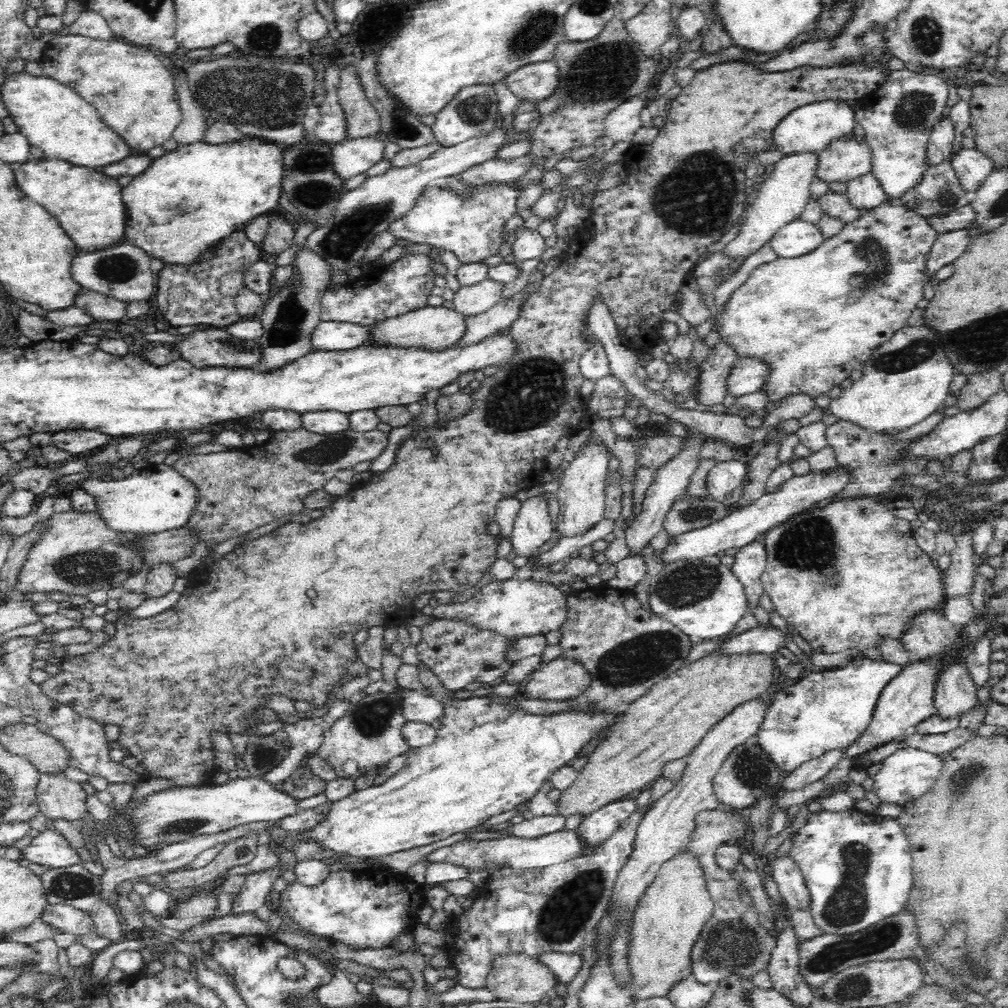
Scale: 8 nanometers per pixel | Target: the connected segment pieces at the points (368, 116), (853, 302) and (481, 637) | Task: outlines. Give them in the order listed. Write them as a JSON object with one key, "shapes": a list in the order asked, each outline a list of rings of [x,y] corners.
{"shapes":[[[[344,64],[344,68],[341,68],[340,84],[336,88],[336,97],[338,97],[338,103],[342,106],[347,119],[349,138],[382,137],[380,116],[368,101],[356,64]]],[[[886,197],[886,200],[880,205],[870,209],[864,209],[860,216],[852,222],[846,222],[834,236],[824,239],[818,245],[818,248],[812,249],[812,252],[804,256],[792,258],[780,258],[764,263],[756,270],[752,271],[746,282],[738,288],[729,298],[726,309],[719,317],[716,316],[720,325],[720,335],[732,341],[738,348],[741,356],[762,356],[772,361],[772,374],[770,380],[766,380],[763,389],[769,392],[770,402],[777,404],[779,398],[782,398],[789,392],[804,392],[812,396],[818,396],[827,393],[833,386],[843,386],[848,383],[848,376],[852,370],[860,370],[864,361],[868,360],[880,344],[887,341],[896,329],[902,328],[912,312],[918,308],[920,300],[924,300],[924,290],[928,282],[928,256],[938,240],[938,229],[932,227],[929,220],[921,216],[916,210],[909,208],[900,197]]],[[[442,618],[428,620],[420,628],[420,640],[416,642],[416,660],[419,670],[429,672],[449,691],[465,689],[468,684],[495,687],[506,680],[515,661],[510,652],[516,644],[516,635],[506,635],[487,626],[461,620]]]]}

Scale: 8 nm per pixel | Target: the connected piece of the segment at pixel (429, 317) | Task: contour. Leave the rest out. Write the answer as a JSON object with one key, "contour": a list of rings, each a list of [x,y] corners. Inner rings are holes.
{"contour":[[[425,306],[414,310],[414,312],[407,312],[402,316],[394,318],[387,318],[382,322],[374,324],[374,335],[376,335],[376,344],[372,346],[421,346],[421,348],[440,350],[440,348],[448,348],[456,345],[468,330],[468,323],[466,323],[467,316],[460,313],[453,308],[446,306]]]}

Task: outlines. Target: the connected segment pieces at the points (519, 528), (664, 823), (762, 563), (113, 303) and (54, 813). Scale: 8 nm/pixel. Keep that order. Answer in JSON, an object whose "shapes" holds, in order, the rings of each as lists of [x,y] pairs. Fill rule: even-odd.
{"shapes":[[[[546,495],[530,496],[520,501],[511,542],[518,556],[527,557],[537,552],[547,540],[552,539],[553,522]]],[[[761,700],[744,704],[736,708],[734,712],[730,712],[724,720],[707,732],[704,740],[686,757],[686,770],[682,782],[678,782],[668,792],[662,794],[656,806],[646,814],[646,818],[638,826],[634,850],[628,862],[617,874],[610,896],[607,898],[607,915],[605,916],[611,920],[611,929],[605,936],[607,970],[609,970],[615,987],[634,1000],[636,998],[630,991],[634,984],[634,973],[630,967],[630,936],[632,936],[632,924],[638,902],[642,900],[644,892],[655,879],[661,864],[670,860],[674,853],[688,846],[692,841],[695,836],[697,814],[701,810],[721,807],[713,795],[713,776],[720,770],[724,759],[736,745],[747,742],[750,736],[759,732],[766,708],[766,704],[762,704]]],[[[764,533],[748,542],[744,547],[734,551],[734,556],[736,560],[734,560],[731,569],[735,576],[743,582],[749,599],[749,607],[758,606],[759,597],[764,592],[761,576],[769,560]]],[[[83,289],[76,300],[76,307],[84,309],[96,320],[125,321],[128,317],[128,301],[121,301],[112,296]]],[[[55,772],[43,773],[38,784],[41,812],[50,820],[80,823],[88,813],[88,794],[82,783],[62,778]]]]}

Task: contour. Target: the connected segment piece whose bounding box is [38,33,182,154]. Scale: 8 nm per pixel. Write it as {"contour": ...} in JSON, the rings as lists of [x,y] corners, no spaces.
{"contour":[[[59,33],[46,44],[38,63],[42,67],[42,75],[74,88],[83,100],[92,104],[104,124],[116,130],[116,134],[124,140],[124,144],[132,153],[146,154],[148,150],[162,146],[167,140],[172,139],[174,130],[182,121],[174,70],[166,68],[158,53],[149,48],[116,40],[104,42],[92,40],[87,36]]]}

